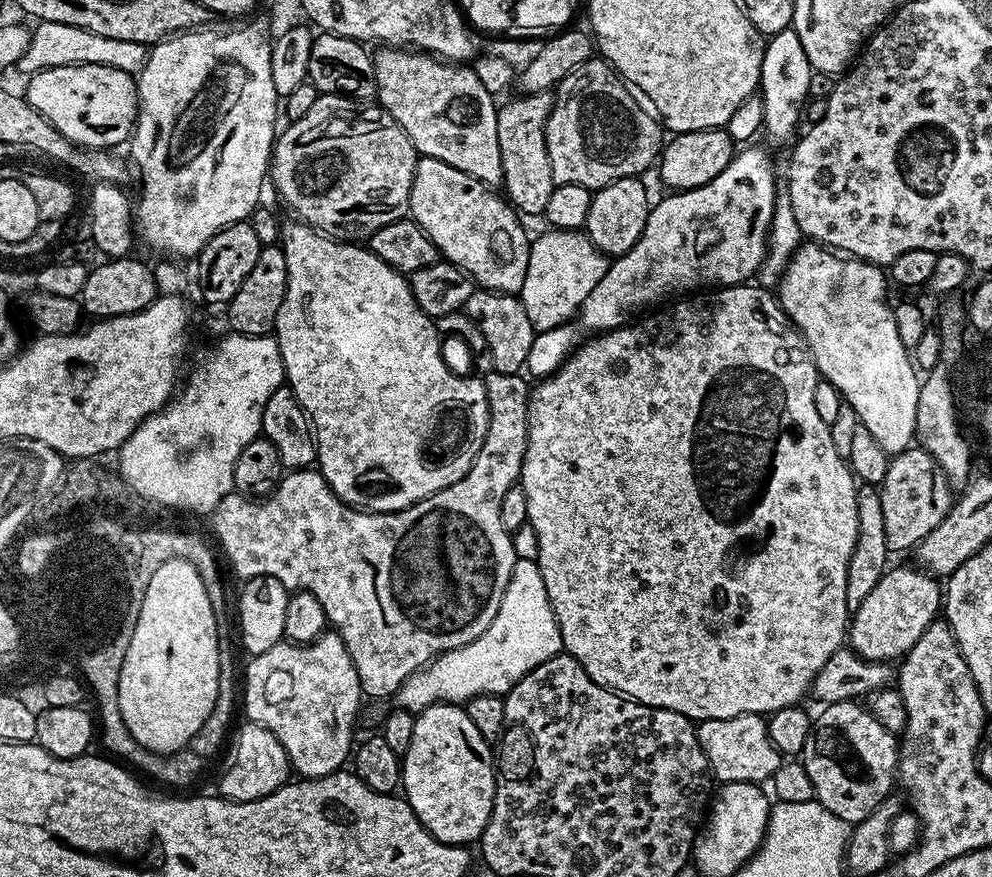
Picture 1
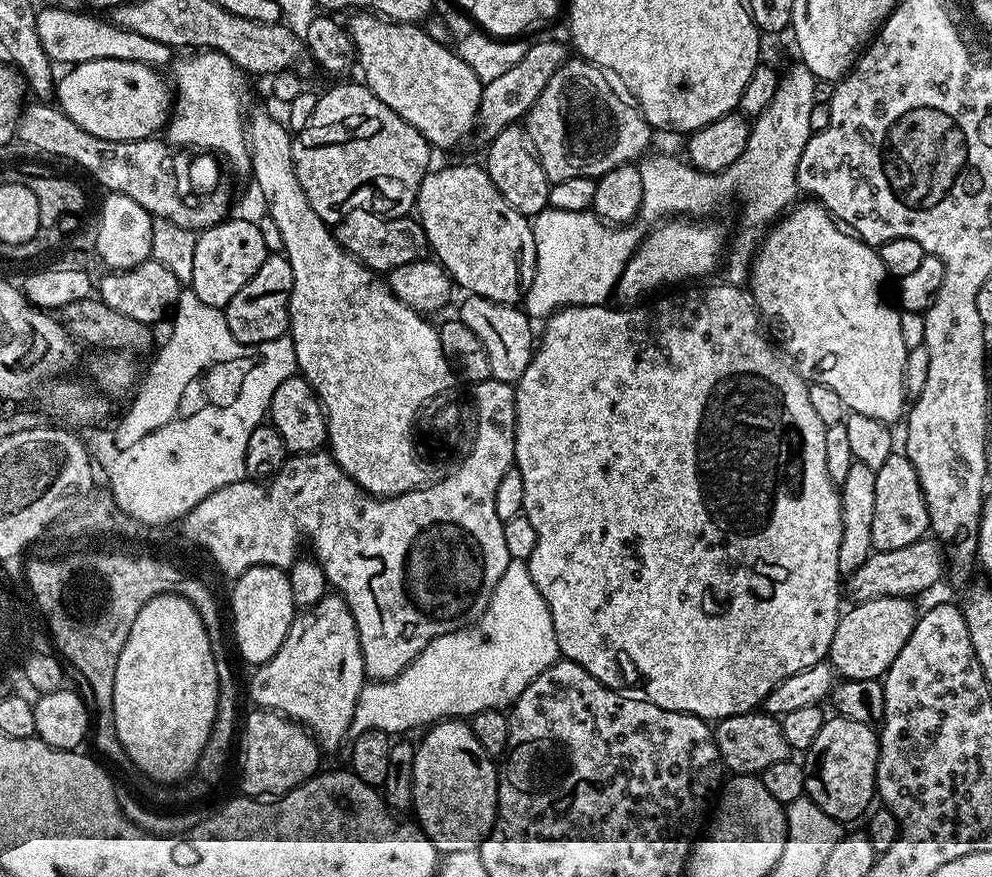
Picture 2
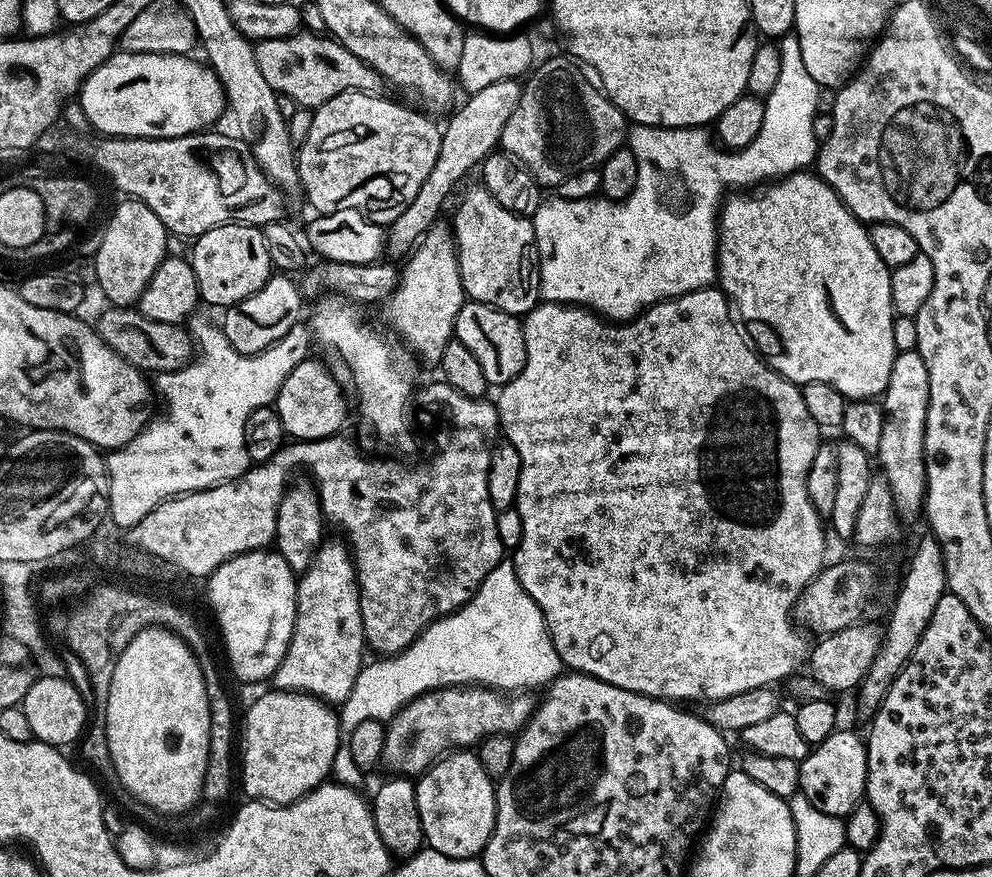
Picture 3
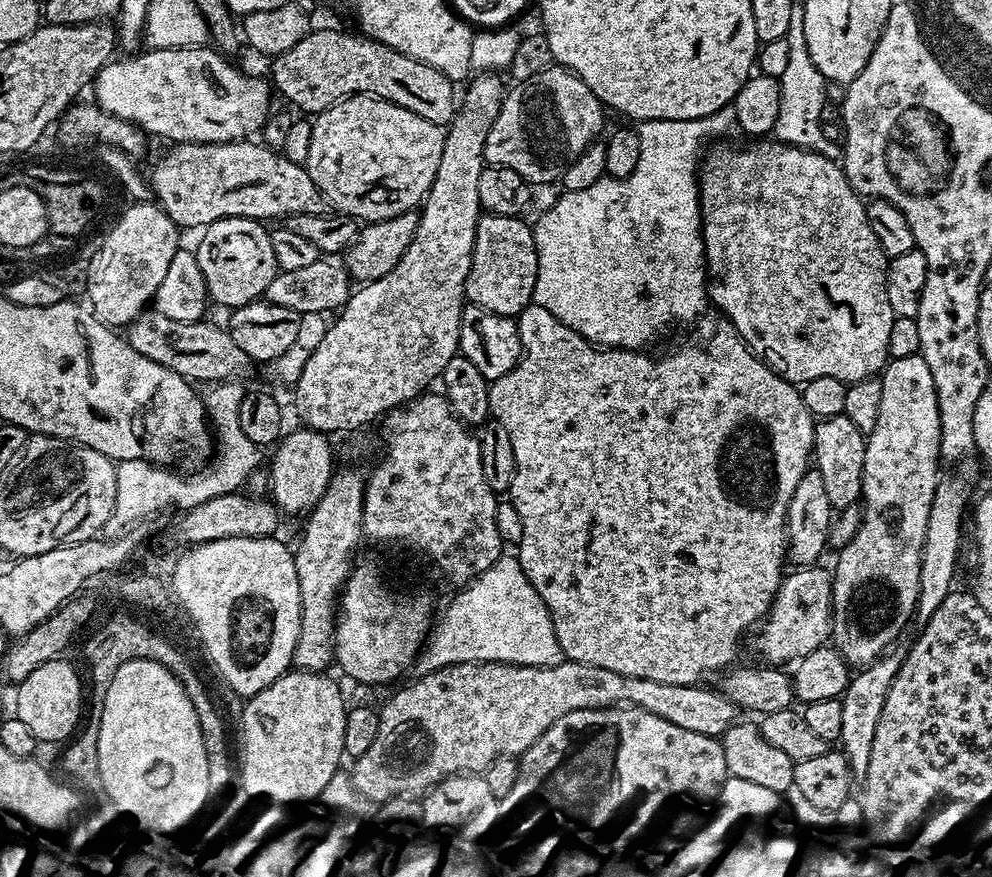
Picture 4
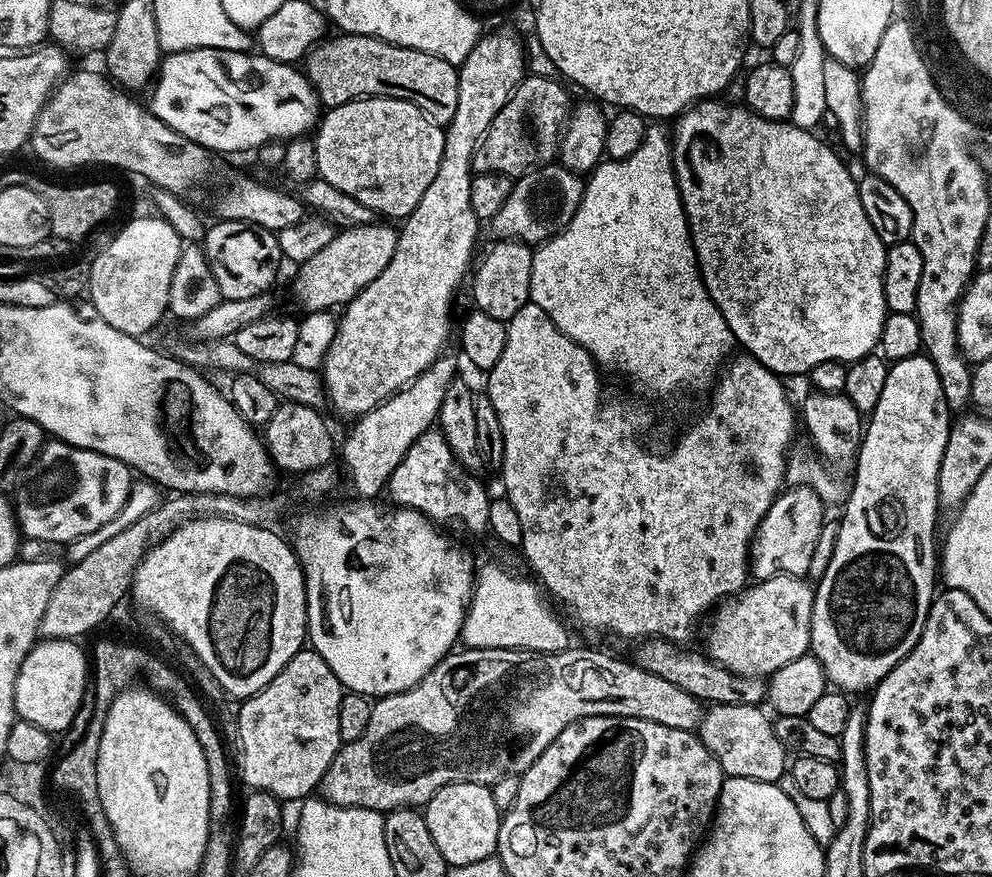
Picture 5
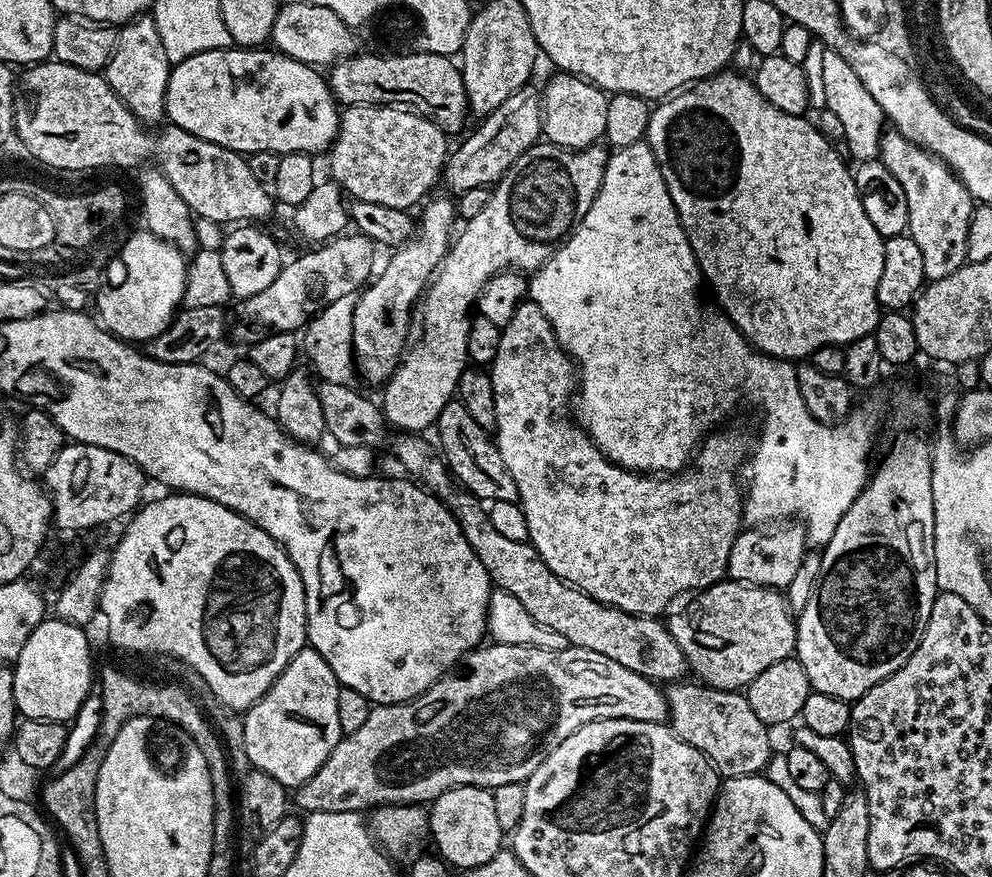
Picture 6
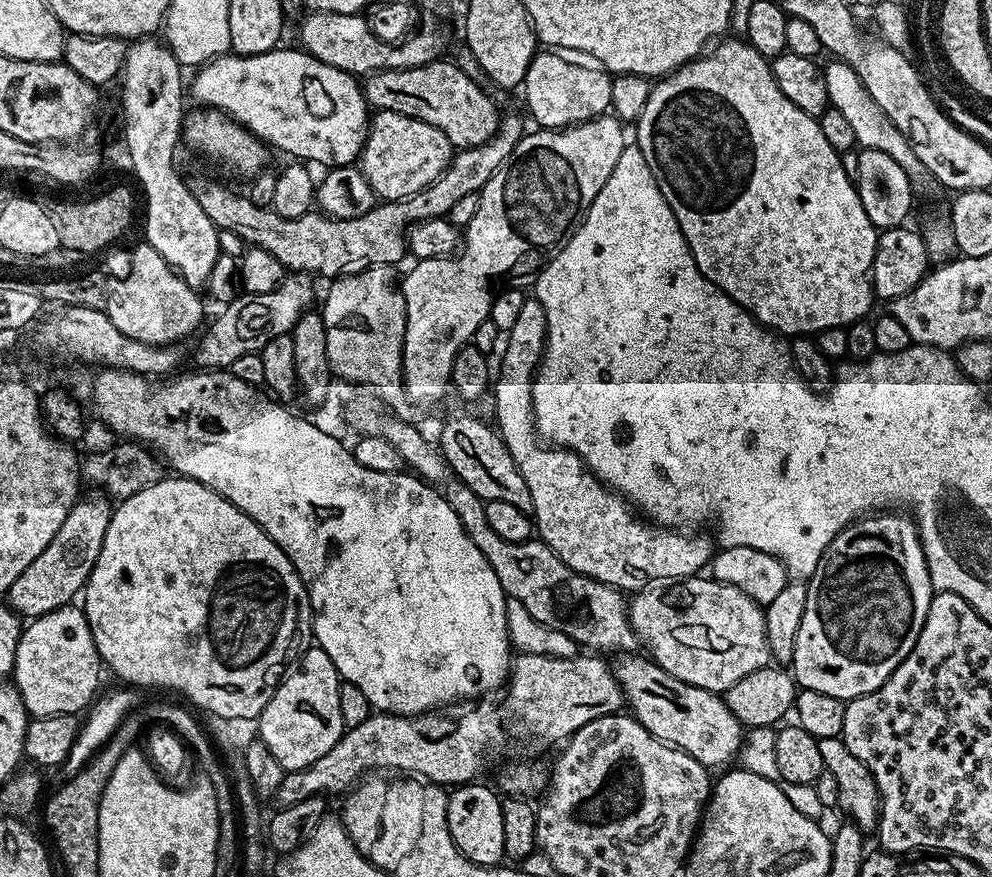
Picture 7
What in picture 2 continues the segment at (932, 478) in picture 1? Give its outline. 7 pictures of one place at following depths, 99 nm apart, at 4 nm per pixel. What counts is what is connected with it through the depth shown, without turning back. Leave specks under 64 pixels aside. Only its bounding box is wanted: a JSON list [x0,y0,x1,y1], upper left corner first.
[870,450,929,551]

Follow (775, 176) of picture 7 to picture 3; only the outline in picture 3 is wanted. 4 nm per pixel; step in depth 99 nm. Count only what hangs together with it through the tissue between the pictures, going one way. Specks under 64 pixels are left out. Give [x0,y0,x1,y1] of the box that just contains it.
[716,170,897,400]

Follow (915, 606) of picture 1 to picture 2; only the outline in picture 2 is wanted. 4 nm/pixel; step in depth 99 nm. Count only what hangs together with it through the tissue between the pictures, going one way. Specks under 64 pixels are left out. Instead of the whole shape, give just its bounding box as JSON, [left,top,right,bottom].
[826,596,918,680]

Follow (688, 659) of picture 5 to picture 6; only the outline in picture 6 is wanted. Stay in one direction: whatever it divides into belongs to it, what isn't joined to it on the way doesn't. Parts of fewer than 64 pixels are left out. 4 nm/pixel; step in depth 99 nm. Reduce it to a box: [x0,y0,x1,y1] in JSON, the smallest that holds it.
[388,431,690,682]

